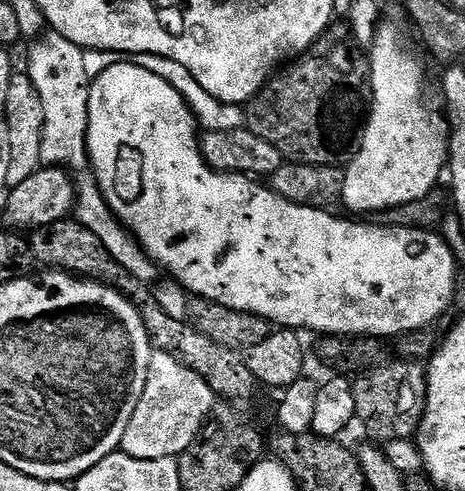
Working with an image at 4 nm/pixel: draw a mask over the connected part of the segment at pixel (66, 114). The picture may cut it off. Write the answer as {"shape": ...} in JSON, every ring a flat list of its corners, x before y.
{"shape":[[56,32,44,33,32,46,35,47,27,58,25,73,33,80,37,96,41,96,41,108,45,108,45,128,41,140,43,166,58,166,75,181,74,221,89,228,89,232,101,240,105,252,109,252,109,256,113,256,113,260,117,260,117,264,121,264,121,268,125,268,125,272,129,272,140,284,157,281,161,268,109,208,95,179,95,171,91,169,91,157,87,154,87,129,89,92,93,79,85,72,83,49]]}

